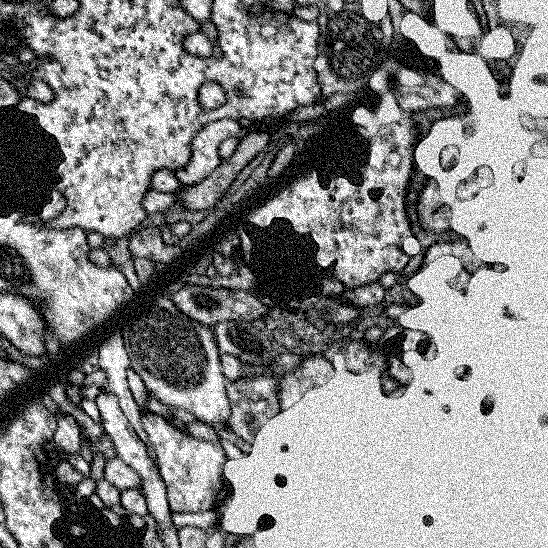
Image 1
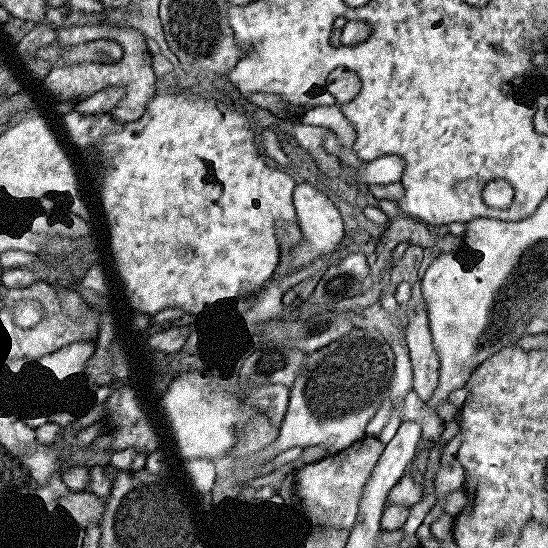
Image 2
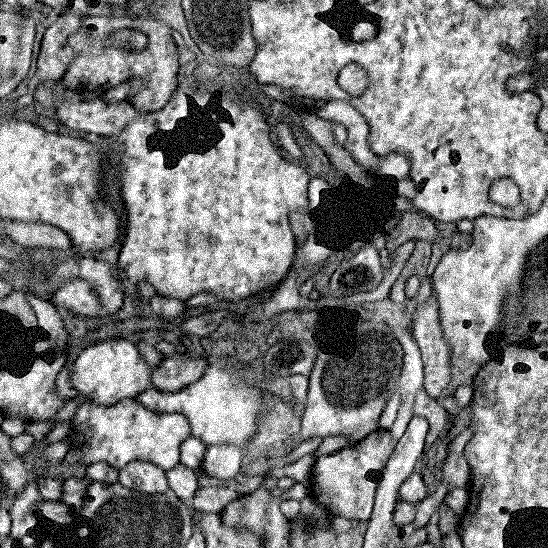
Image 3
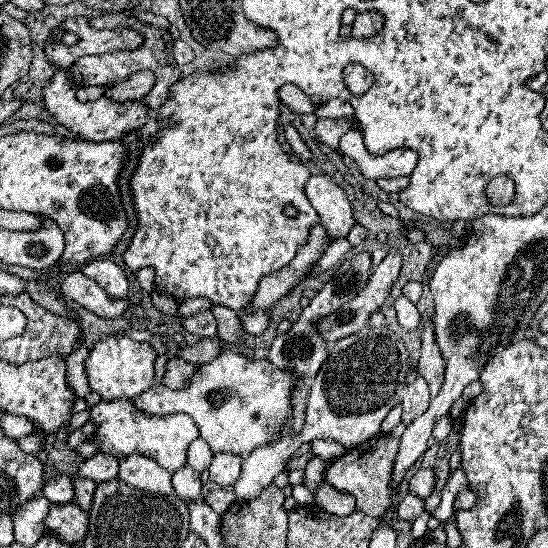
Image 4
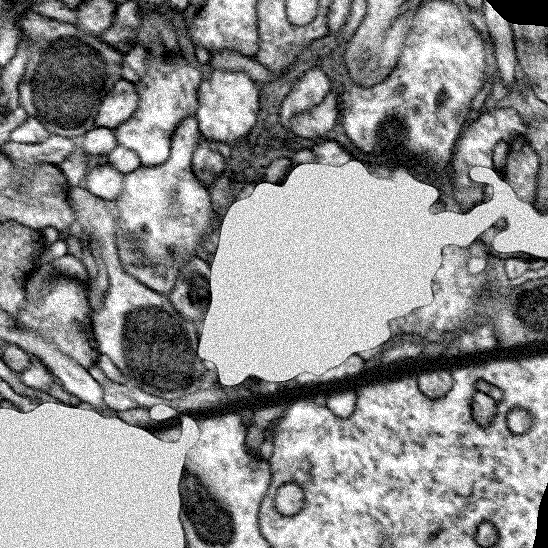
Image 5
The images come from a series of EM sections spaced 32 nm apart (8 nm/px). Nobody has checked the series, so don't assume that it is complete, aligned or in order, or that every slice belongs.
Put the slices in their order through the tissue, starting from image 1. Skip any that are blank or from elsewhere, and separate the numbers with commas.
1, 3, 2, 5, 4

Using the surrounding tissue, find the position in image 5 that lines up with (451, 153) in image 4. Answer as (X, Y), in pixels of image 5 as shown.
(338, 455)

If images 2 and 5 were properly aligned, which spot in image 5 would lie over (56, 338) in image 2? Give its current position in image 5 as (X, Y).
(269, 26)

